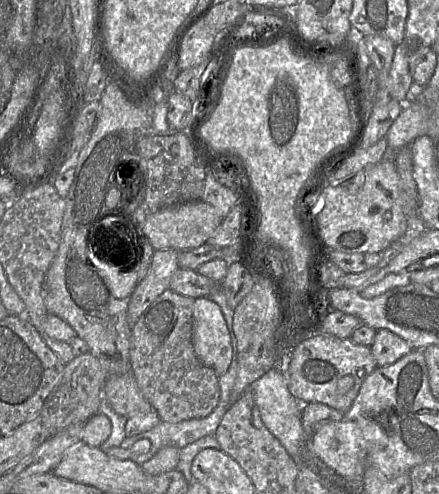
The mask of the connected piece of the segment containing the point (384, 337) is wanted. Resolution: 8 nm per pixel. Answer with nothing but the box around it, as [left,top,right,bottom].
[370,329,413,367]

